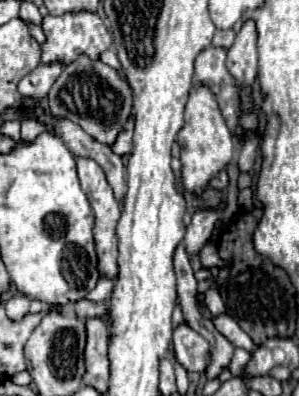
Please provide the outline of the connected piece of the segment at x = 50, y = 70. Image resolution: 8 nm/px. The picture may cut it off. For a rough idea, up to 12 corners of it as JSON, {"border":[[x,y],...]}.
{"border":[[40,64],[20,80],[22,100],[48,96],[60,64]]}

